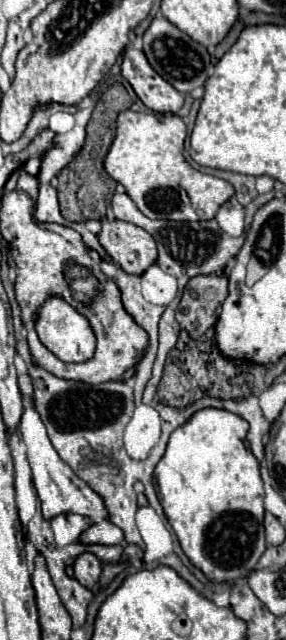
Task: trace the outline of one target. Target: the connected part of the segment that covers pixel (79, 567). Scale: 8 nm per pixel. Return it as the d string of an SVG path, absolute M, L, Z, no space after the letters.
M83 552L83 554L79 554L79 556L75 558L73 570L75 570L75 574L77 574L75 578L77 578L83 586L91 588L91 584L95 584L95 582L99 580L101 562L99 562L99 558L97 558L95 554Z

